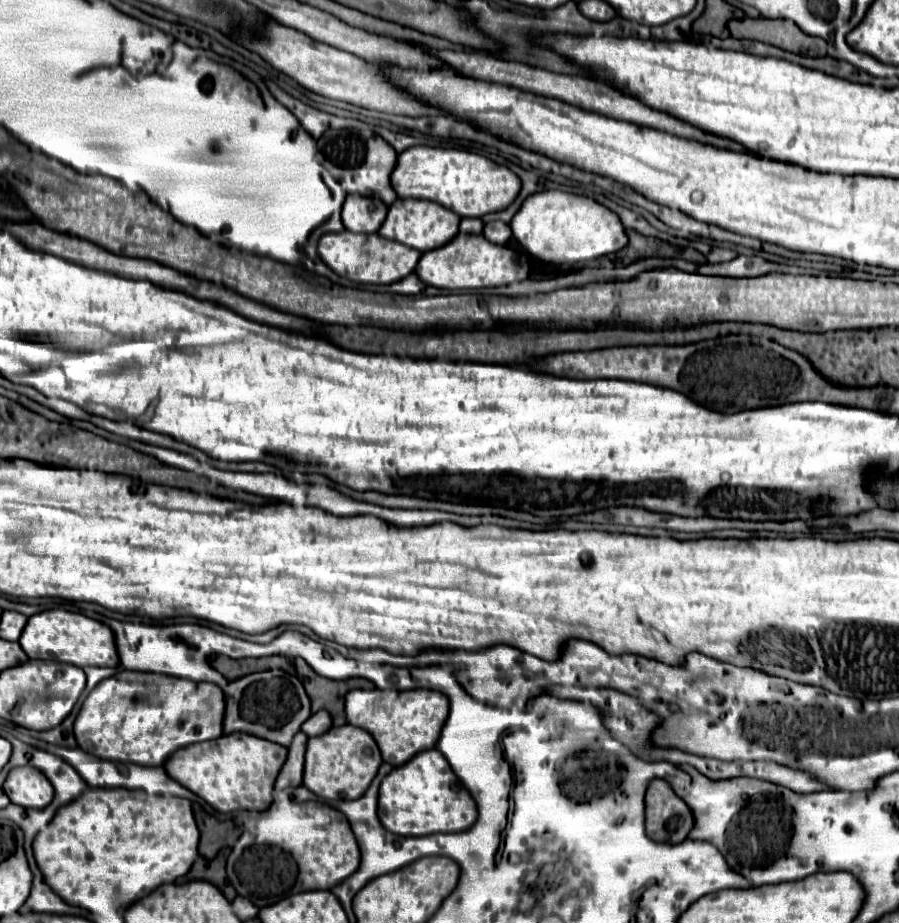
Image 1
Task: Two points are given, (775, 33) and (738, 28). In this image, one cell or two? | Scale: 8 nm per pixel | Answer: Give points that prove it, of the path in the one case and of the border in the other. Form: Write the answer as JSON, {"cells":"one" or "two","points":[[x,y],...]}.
{"cells":"one","points":[[757,28]]}

